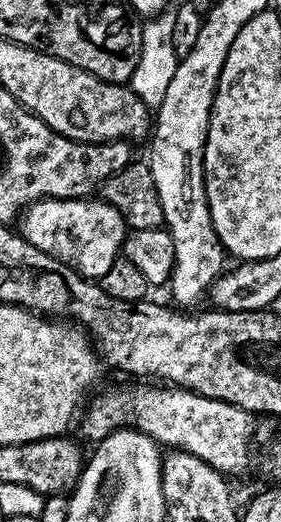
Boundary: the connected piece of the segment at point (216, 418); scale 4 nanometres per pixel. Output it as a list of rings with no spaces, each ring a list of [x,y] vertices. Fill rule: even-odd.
[[[158,385],[155,391],[150,387],[114,387],[92,403],[85,408],[86,420],[82,423],[82,431],[91,441],[108,437],[114,431],[133,429],[149,435],[159,444],[167,443],[167,448],[181,449],[200,457],[200,461],[212,465],[212,469],[221,471],[227,477],[244,474],[250,463],[250,442],[254,439],[255,416],[223,399],[197,395],[194,391],[187,391],[177,385]]]

